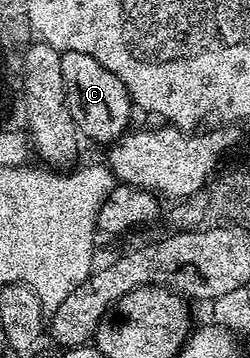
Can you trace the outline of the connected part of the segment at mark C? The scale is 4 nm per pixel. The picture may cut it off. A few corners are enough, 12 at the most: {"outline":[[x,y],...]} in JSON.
{"outline":[[86,52],[60,59],[77,131],[123,138],[134,103],[126,84]]}

